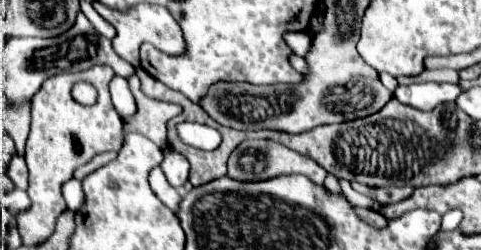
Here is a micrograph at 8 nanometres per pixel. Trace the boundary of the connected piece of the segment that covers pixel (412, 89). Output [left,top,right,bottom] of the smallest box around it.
[395,82,461,112]

